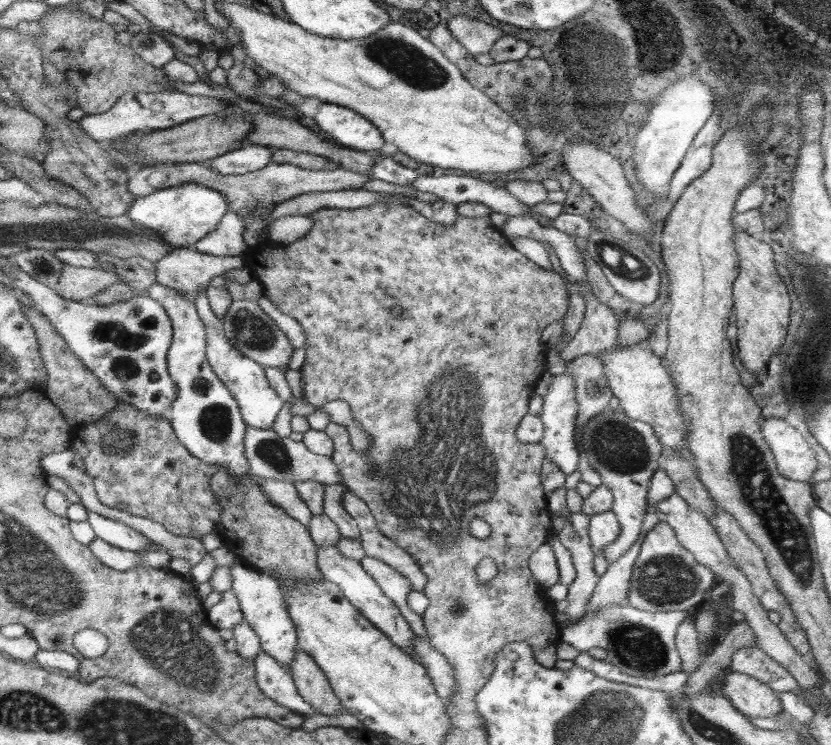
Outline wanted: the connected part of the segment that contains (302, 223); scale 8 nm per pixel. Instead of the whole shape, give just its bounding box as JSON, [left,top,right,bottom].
[266,215,312,244]

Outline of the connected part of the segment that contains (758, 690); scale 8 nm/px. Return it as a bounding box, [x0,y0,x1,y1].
[723,671,781,718]

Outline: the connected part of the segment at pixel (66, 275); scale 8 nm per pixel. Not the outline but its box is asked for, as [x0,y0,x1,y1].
[55,266,119,302]

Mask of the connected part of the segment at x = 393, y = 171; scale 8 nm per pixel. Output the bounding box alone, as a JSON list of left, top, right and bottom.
[371,157,420,190]

